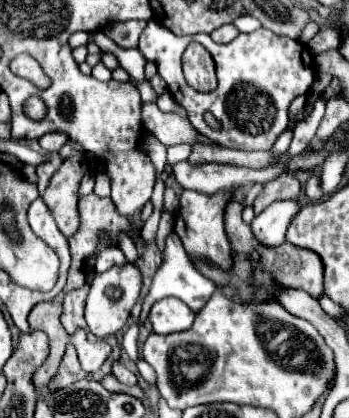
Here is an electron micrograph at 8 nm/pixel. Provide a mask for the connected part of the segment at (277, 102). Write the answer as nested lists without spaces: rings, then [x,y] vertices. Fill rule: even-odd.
[[[148,21],[138,41],[138,51],[148,63],[156,63],[158,75],[166,81],[174,101],[186,109],[190,123],[198,133],[210,137],[214,143],[242,149],[242,151],[268,151],[280,133],[288,127],[288,107],[300,95],[308,93],[314,81],[314,59],[306,45],[280,37],[264,27],[254,33],[242,33],[226,45],[218,45],[210,35],[178,37],[156,21]],[[190,41],[198,41],[208,49],[218,67],[218,89],[200,93],[192,89],[182,75],[182,53]],[[210,111],[220,123],[220,129],[212,129],[204,121],[204,113]]]

